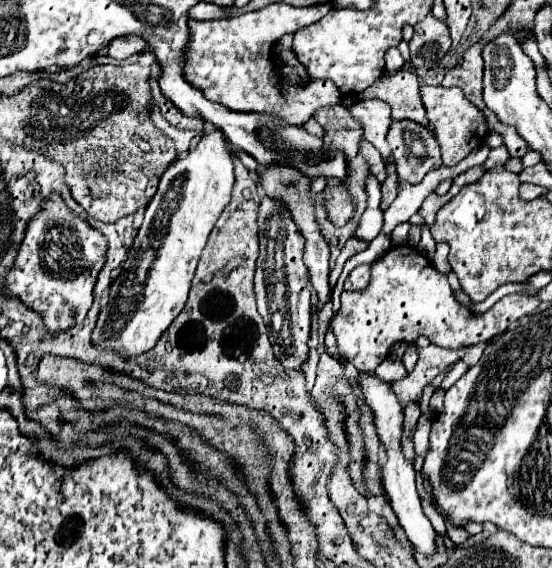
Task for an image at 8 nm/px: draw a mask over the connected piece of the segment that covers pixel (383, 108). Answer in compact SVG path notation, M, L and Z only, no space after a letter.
M363 100L363 108L361 108L361 102L357 102L355 106L349 108L349 112L353 114L355 120L359 120L363 124L365 138L379 150L383 162L387 164L391 158L391 148L385 140L387 130L391 126L389 104L383 100Z

